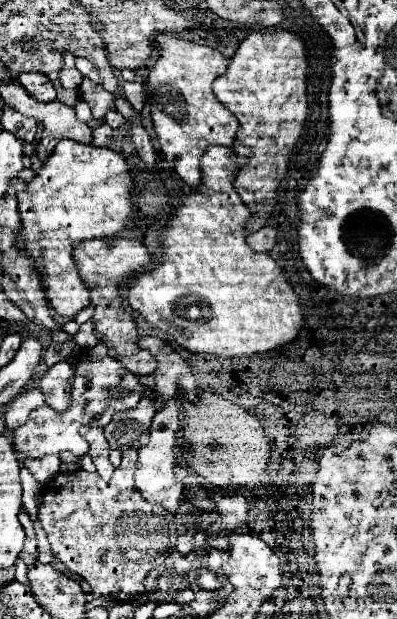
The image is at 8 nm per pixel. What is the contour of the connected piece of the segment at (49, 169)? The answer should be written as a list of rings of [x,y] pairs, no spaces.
[[[60,141],[54,147],[54,153],[34,173],[32,181],[26,183],[26,189],[16,195],[20,225],[22,225],[22,231],[16,239],[16,247],[22,251],[22,255],[34,261],[34,269],[38,271],[42,289],[46,291],[46,301],[58,315],[74,317],[80,309],[90,305],[90,291],[80,281],[72,259],[72,241],[112,237],[120,233],[132,213],[130,187],[132,187],[132,177],[122,155],[104,147],[84,145],[76,141]]]

